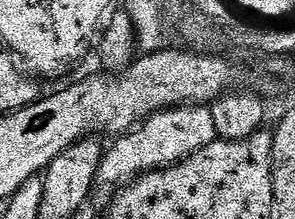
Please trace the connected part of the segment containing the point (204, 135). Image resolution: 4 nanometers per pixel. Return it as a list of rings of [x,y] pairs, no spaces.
[[[185,104],[160,110],[113,141],[113,146],[105,151],[98,176],[102,182],[113,186],[126,184],[141,174],[176,165],[216,139],[214,116],[207,105]]]

